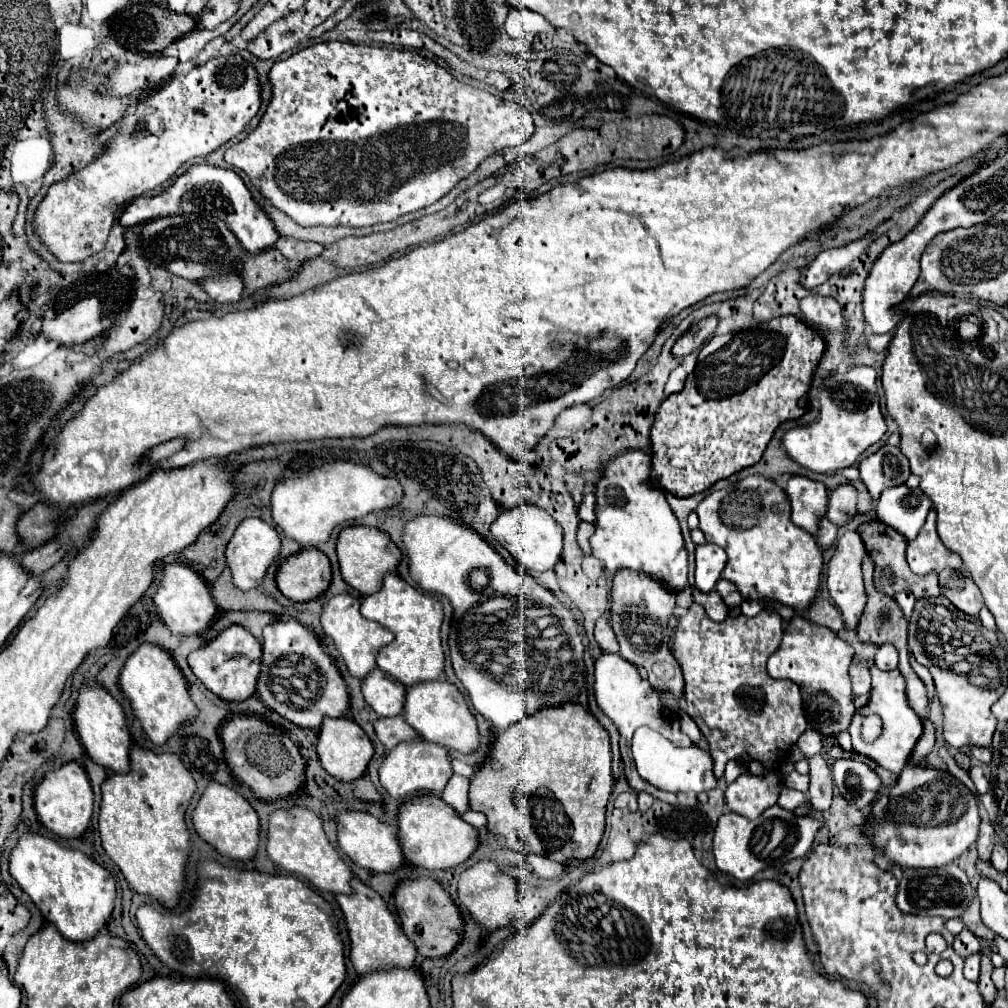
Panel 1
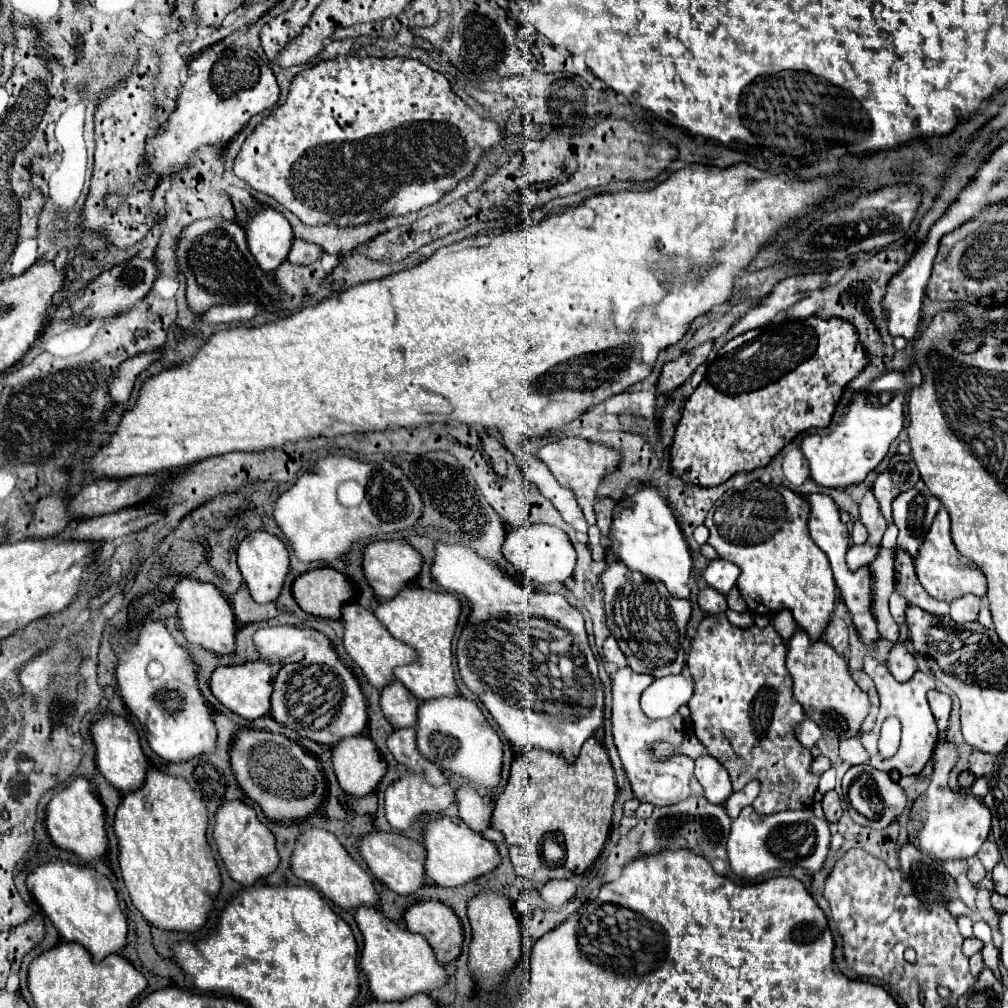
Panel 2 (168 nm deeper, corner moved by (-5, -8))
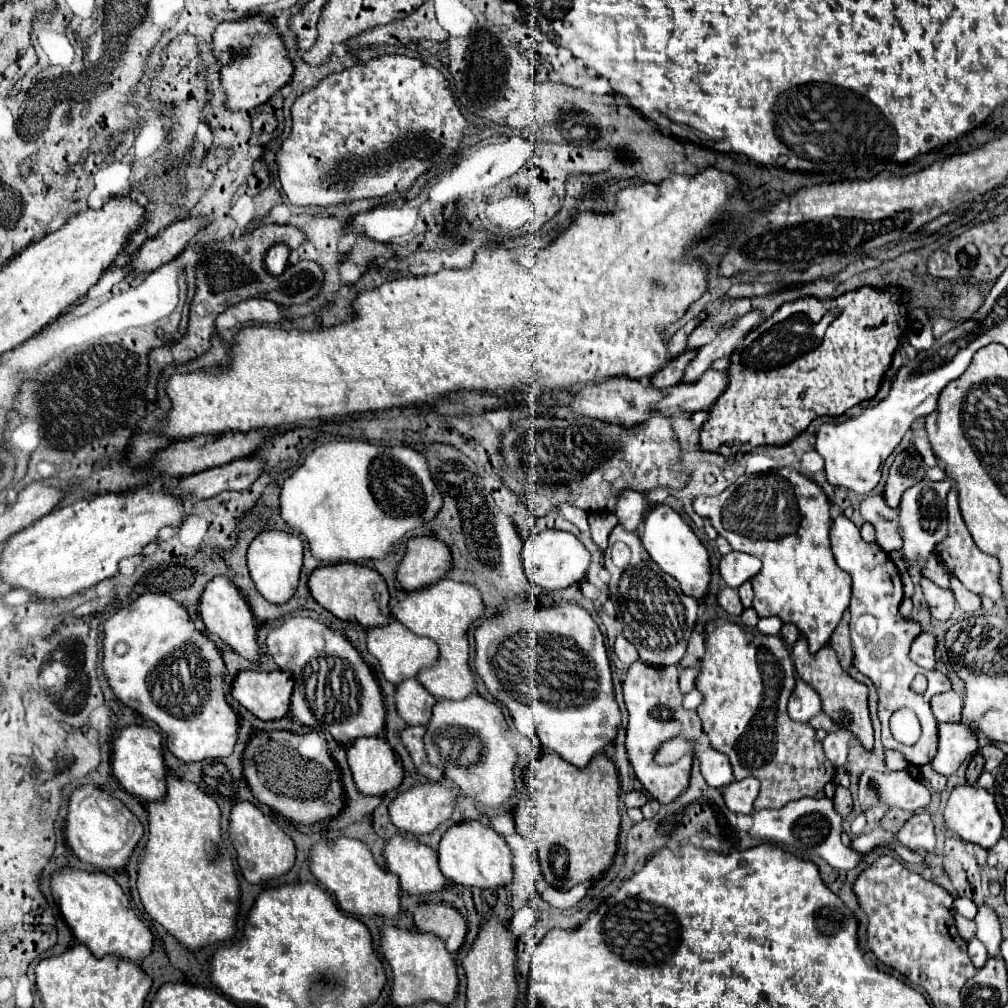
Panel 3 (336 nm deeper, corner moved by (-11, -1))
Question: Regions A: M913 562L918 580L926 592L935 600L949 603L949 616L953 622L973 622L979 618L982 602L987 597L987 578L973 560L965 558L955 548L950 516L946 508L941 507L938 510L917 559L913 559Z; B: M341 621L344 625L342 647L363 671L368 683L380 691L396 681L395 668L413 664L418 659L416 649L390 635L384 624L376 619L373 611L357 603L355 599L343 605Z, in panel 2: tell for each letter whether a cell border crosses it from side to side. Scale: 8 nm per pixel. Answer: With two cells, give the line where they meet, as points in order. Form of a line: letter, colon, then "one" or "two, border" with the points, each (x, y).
A: two, border (983, 600), (973, 593), (966, 593), (955, 597), (949, 603)
B: one

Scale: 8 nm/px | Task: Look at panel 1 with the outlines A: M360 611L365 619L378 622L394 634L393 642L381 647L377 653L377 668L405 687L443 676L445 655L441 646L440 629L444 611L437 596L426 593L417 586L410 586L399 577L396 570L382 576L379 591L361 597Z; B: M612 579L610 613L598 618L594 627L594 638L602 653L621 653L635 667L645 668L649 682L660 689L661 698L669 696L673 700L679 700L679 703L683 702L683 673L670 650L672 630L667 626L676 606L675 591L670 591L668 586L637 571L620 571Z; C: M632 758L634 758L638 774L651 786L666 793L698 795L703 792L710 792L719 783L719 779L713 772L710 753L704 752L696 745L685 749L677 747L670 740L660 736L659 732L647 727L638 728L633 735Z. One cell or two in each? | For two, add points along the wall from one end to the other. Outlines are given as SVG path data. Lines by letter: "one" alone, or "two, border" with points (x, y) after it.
A: one
B: two, border (608, 615), (614, 634), (620, 652)
C: one

